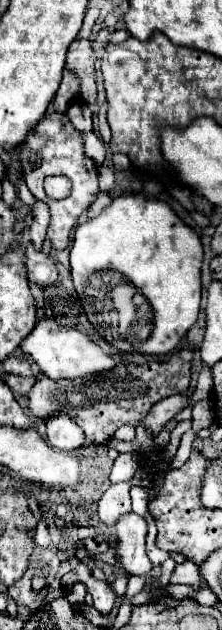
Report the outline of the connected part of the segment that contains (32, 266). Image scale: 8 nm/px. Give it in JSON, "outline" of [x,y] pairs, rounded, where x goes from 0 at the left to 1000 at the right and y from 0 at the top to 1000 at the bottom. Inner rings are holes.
{"outline":[[[140,386],[122,389],[113,405],[122,405],[113,417],[122,417],[140,449],[158,449],[176,456],[203,456],[203,452],[230,452],[257,443],[257,424],[248,424],[248,417],[230,414],[221,405],[158,398]]]}

